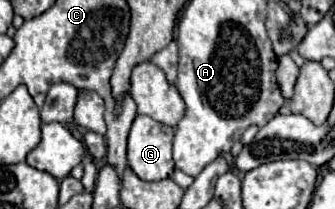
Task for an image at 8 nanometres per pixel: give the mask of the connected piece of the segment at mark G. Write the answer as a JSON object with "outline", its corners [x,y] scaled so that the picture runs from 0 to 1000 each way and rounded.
{"outline":[[[409,555],[391,632],[385,632],[385,689],[379,689],[379,766],[391,813],[421,861],[487,861],[516,833],[516,756],[510,756],[510,679],[516,679],[522,612],[487,603],[481,584],[463,584],[445,555]]]}

